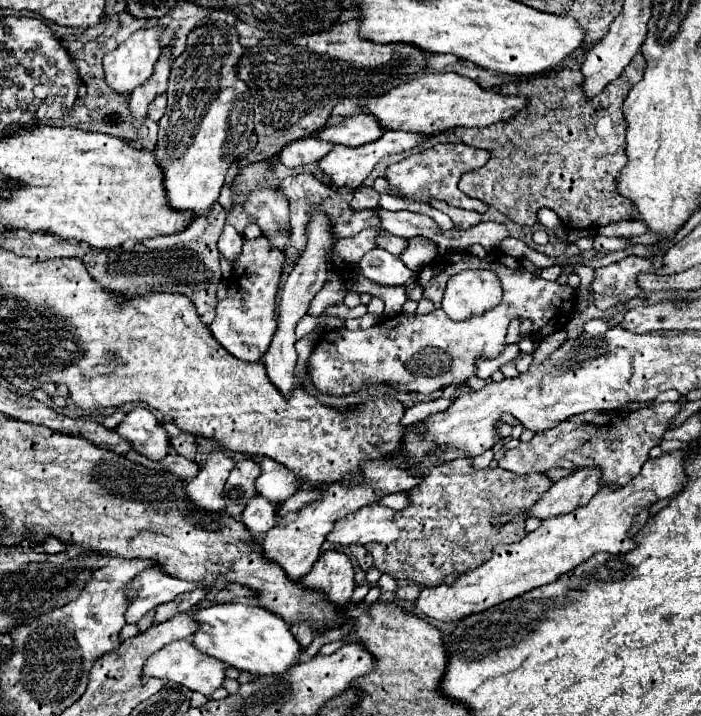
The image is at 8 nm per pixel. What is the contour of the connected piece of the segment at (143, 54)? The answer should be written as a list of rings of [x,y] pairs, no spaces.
[[[159,26],[139,28],[103,58],[105,80],[115,92],[131,96],[137,86],[145,84],[151,78],[153,66],[159,58],[157,40],[161,34],[163,28]]]

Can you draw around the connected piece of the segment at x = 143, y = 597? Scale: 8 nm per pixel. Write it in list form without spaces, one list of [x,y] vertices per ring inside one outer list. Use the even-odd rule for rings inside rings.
[[[151,566],[151,568],[143,570],[129,584],[131,602],[125,612],[125,620],[127,620],[127,624],[137,624],[145,612],[157,608],[159,604],[171,602],[175,596],[179,596],[183,592],[191,592],[195,588],[197,588],[197,584],[173,578],[165,572],[161,572],[161,568]]]

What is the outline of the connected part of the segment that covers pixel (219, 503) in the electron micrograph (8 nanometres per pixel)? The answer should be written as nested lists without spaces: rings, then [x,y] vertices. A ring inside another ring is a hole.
[[[215,450],[207,456],[205,466],[201,468],[199,476],[187,484],[187,496],[199,508],[219,512],[225,508],[223,500],[223,486],[235,460],[221,450]]]

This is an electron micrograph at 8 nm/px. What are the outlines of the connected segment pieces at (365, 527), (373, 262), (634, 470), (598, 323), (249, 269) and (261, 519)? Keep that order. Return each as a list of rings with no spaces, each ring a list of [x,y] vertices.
[[[369,504],[359,508],[357,512],[341,518],[335,522],[333,532],[329,534],[329,542],[337,544],[391,544],[399,538],[399,528],[393,524],[395,510],[381,506],[381,504]]]
[[[373,248],[371,252],[367,252],[363,260],[359,260],[357,270],[375,284],[383,286],[403,286],[409,278],[415,276],[415,272],[411,272],[397,256],[381,248]]]
[[[663,402],[625,412],[585,412],[557,424],[551,430],[537,432],[529,442],[521,442],[517,448],[505,452],[505,456],[499,460],[499,466],[515,474],[545,474],[551,468],[601,468],[601,486],[615,490],[639,474],[649,450],[661,442],[665,428],[679,412],[679,408],[679,402]]]
[[[589,320],[589,322],[585,322],[583,324],[583,330],[587,332],[587,334],[591,334],[591,336],[599,336],[599,334],[603,334],[603,332],[607,332],[609,330],[609,326],[605,324],[605,320]]]
[[[243,238],[243,250],[235,258],[233,270],[239,270],[229,280],[227,298],[219,300],[217,316],[211,322],[209,330],[215,340],[235,358],[245,362],[261,362],[261,356],[271,344],[271,338],[277,328],[275,320],[275,294],[281,280],[281,266],[283,266],[283,252],[271,248],[267,240]]]
[[[257,494],[255,498],[251,498],[251,502],[247,504],[245,512],[241,514],[243,524],[249,528],[251,534],[259,536],[265,534],[267,530],[271,530],[277,524],[277,514],[275,514],[275,506],[261,494]]]

